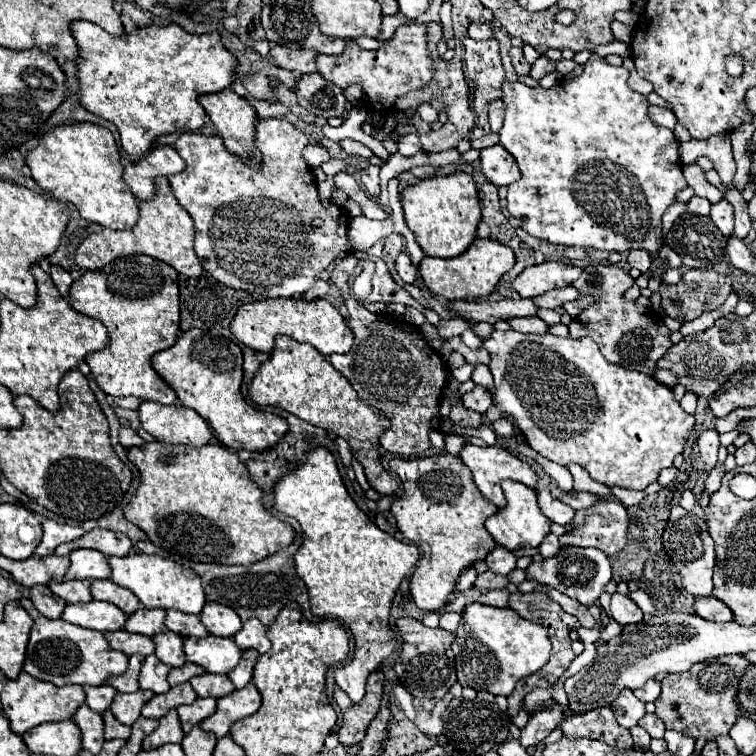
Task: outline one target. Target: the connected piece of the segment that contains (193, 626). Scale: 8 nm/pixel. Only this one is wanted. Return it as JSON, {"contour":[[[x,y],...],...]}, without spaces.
{"contour":[[[167,610],[167,616],[165,616],[165,626],[183,636],[183,638],[189,638],[189,636],[195,636],[195,638],[203,638],[207,636],[209,632],[203,628],[199,616],[193,616],[193,614],[181,614],[179,610]]]}

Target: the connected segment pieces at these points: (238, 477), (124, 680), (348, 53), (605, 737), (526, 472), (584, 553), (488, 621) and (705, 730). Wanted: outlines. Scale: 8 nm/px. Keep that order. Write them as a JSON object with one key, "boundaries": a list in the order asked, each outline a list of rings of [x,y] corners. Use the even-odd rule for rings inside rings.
{"boundaries":[[[[145,442],[141,446],[127,448],[127,458],[137,466],[141,484],[135,490],[129,506],[125,506],[123,514],[129,522],[139,526],[155,546],[167,548],[169,554],[187,558],[191,562],[253,564],[293,542],[293,528],[273,518],[261,506],[261,488],[251,482],[249,472],[237,458],[235,450],[227,450],[219,444],[189,448],[165,442]]],[[[137,654],[129,656],[129,666],[127,666],[125,674],[111,676],[111,678],[107,680],[107,684],[113,686],[117,692],[137,692],[137,690],[139,690],[137,678],[139,678],[141,664],[143,664],[143,656],[137,656]]],[[[411,22],[409,26],[399,26],[393,38],[383,40],[375,52],[367,52],[355,42],[347,40],[345,52],[341,56],[317,56],[317,72],[339,88],[359,84],[367,100],[367,110],[383,114],[391,110],[399,96],[425,86],[433,78],[435,66],[427,48],[427,26],[417,22]]],[[[595,708],[583,714],[573,714],[561,722],[563,736],[567,738],[593,738],[603,740],[605,744],[617,750],[633,748],[633,740],[627,728],[619,726],[611,708]]],[[[465,444],[463,448],[461,448],[461,452],[459,452],[459,458],[463,460],[463,464],[471,470],[471,474],[473,474],[473,482],[475,482],[475,486],[479,488],[479,492],[487,498],[487,500],[491,500],[497,508],[501,508],[501,506],[505,506],[505,496],[503,496],[503,490],[501,490],[501,480],[517,480],[517,482],[521,482],[521,484],[525,484],[525,486],[529,486],[529,488],[535,488],[537,486],[537,474],[533,472],[533,468],[527,464],[527,462],[523,462],[523,460],[519,460],[517,456],[513,456],[509,450],[505,450],[505,448],[501,448],[501,446],[473,446],[473,444]]],[[[565,548],[541,562],[531,562],[527,566],[527,580],[535,580],[539,584],[547,584],[563,592],[565,596],[571,596],[579,600],[585,606],[591,606],[597,602],[599,594],[603,592],[603,586],[611,580],[611,562],[609,558],[597,550],[597,548]]],[[[467,604],[461,616],[461,624],[455,630],[455,640],[451,644],[453,654],[455,654],[455,664],[457,664],[457,678],[461,686],[471,686],[473,690],[487,690],[491,694],[503,694],[509,696],[517,684],[517,680],[537,672],[543,668],[543,664],[549,660],[551,652],[551,642],[547,638],[547,630],[543,626],[537,626],[535,622],[529,622],[521,618],[515,610],[511,608],[495,608],[487,604]]],[[[735,654],[713,658],[701,664],[695,664],[683,674],[669,674],[661,682],[661,694],[655,700],[655,714],[663,720],[667,730],[683,732],[691,738],[703,736],[705,740],[715,740],[715,736],[729,734],[733,720],[743,712],[737,708],[737,678],[747,670],[749,662]]]]}

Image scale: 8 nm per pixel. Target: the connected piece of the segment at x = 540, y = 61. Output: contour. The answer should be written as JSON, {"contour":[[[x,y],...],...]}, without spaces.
{"contour":[[[545,54],[543,56],[539,56],[537,60],[535,60],[535,64],[533,64],[533,68],[531,68],[531,76],[535,78],[535,80],[539,80],[541,76],[545,76],[545,74],[549,74],[549,72],[553,72],[555,70],[555,62],[551,62]]]}

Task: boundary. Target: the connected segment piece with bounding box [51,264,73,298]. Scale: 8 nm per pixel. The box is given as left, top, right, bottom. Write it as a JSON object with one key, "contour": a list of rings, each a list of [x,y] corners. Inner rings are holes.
{"contour":[[[51,266],[51,278],[53,278],[53,284],[55,284],[55,288],[59,290],[59,294],[63,296],[63,298],[67,298],[67,294],[69,294],[69,286],[71,286],[71,282],[73,282],[73,278],[69,276],[69,272],[65,272],[61,266]]]}

